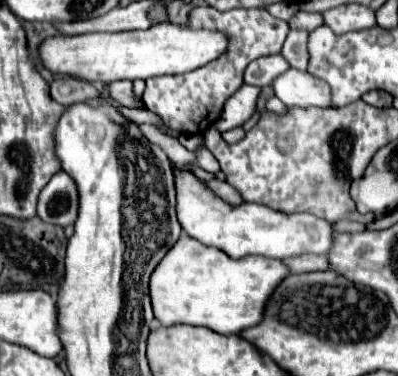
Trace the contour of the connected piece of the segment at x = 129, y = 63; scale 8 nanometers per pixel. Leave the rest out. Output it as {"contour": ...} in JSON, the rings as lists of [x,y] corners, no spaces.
{"contour":[[[161,22],[149,30],[133,32],[93,32],[79,36],[53,36],[47,38],[39,52],[45,68],[51,72],[71,74],[83,80],[99,80],[111,84],[115,80],[147,80],[163,74],[183,74],[197,70],[227,52],[229,36],[219,30],[191,28],[189,24]]]}

